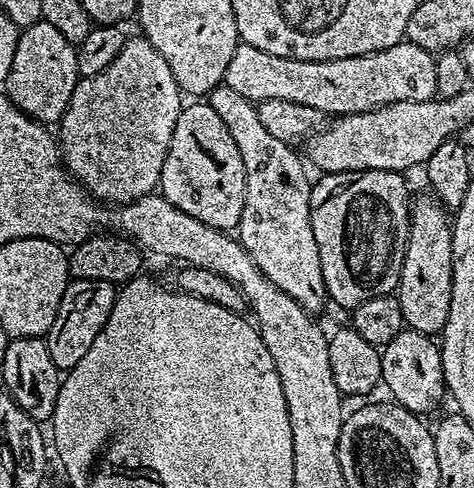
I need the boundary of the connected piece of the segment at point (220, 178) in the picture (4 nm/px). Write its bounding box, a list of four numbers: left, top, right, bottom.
[158,100,246,232]

